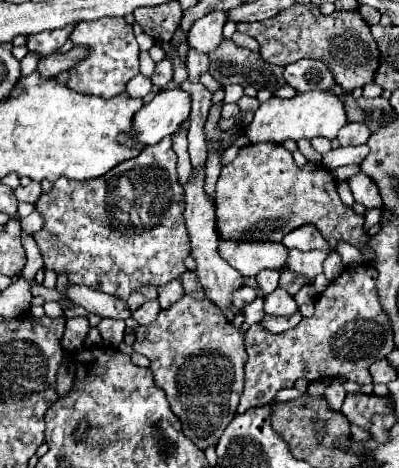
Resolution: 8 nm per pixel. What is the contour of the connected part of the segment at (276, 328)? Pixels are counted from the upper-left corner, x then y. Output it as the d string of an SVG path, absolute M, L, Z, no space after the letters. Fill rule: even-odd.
M295 313L291 317L271 317L271 315L265 315L261 325L269 333L285 333L285 331L293 329L299 321L301 321L301 313Z

